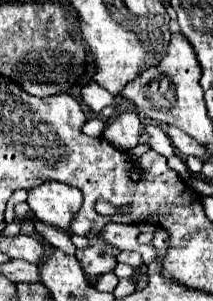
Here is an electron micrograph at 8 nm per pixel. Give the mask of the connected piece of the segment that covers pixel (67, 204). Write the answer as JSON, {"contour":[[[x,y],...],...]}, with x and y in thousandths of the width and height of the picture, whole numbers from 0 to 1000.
{"contour":[[[202,605],[136,631],[127,678],[146,704],[211,744],[315,764],[343,711],[380,691],[380,638],[286,605]]]}

